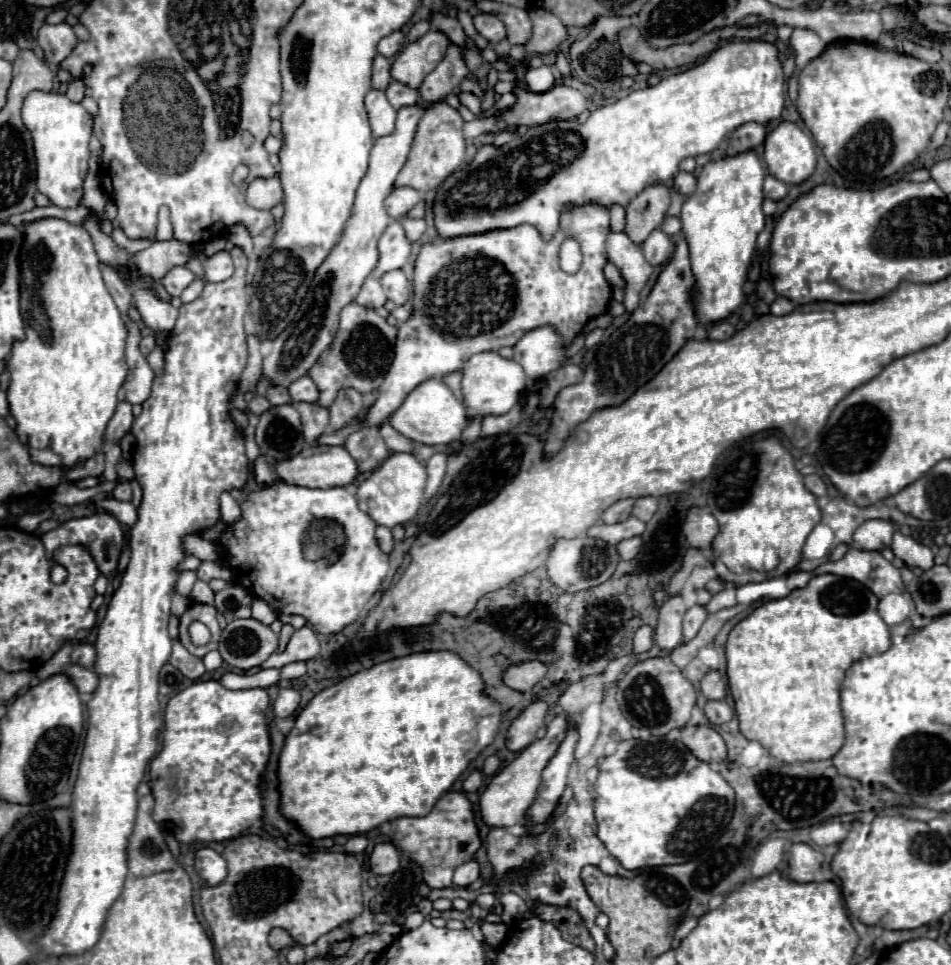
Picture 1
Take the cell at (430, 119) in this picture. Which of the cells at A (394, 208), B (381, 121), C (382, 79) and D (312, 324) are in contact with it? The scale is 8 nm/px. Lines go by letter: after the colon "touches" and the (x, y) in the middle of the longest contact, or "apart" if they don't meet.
A: touches (411, 187)
B: apart
C: apart
D: touches (410, 147)

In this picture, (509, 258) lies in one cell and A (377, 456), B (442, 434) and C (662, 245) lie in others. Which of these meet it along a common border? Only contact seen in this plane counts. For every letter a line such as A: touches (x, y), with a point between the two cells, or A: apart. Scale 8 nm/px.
A: touches (371, 426)
B: touches (409, 393)
C: apart

